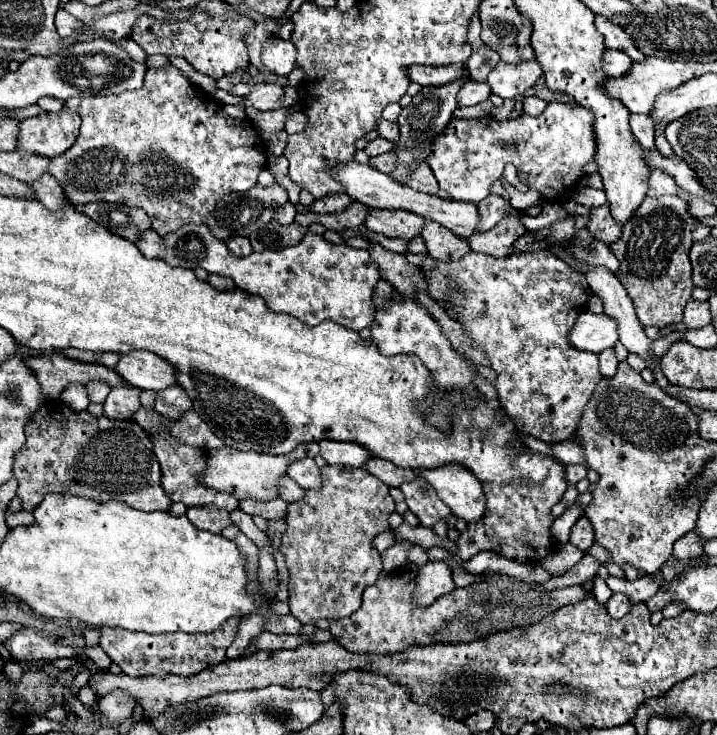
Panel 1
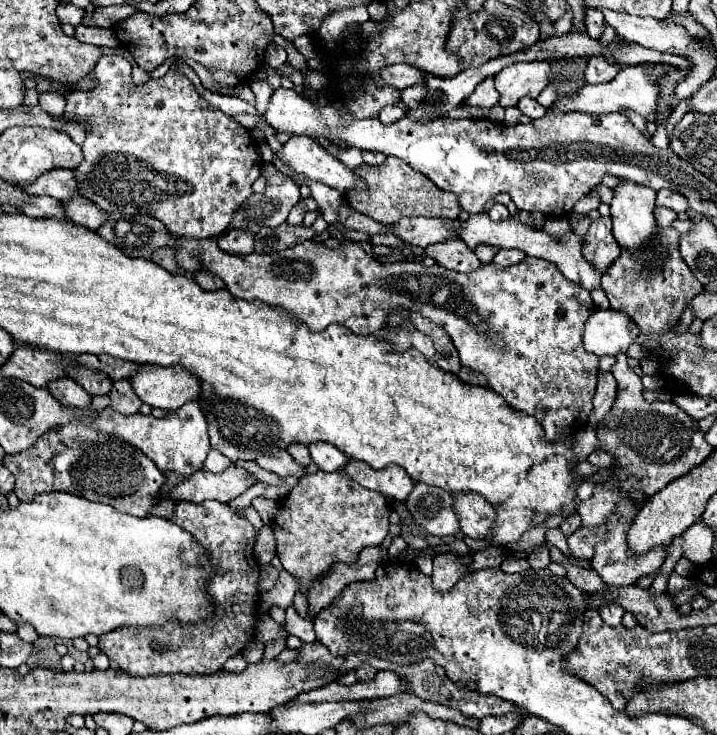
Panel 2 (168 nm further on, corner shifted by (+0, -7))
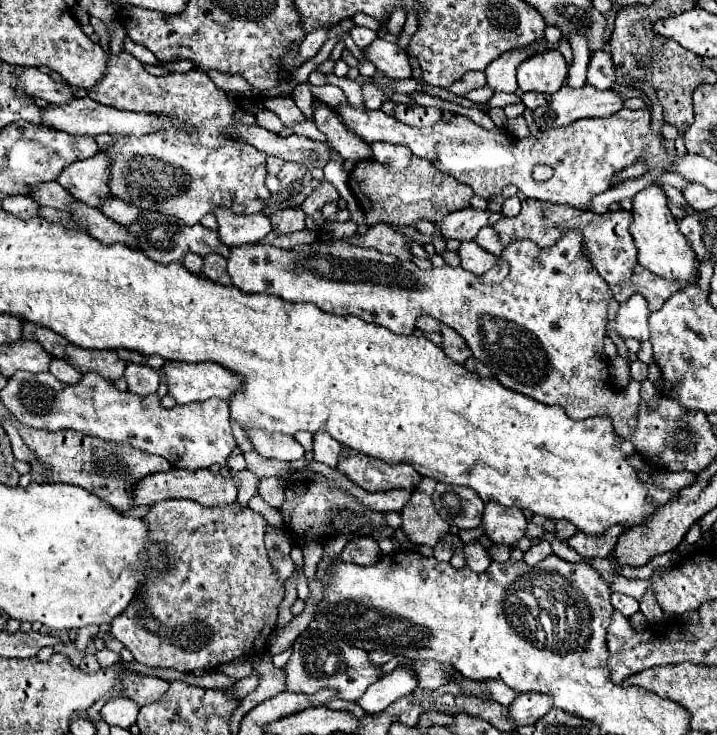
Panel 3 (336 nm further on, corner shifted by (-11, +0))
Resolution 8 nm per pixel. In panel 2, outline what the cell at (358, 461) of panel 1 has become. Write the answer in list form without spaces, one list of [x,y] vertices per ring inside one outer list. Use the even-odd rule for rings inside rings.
[[[314,442],[308,444],[310,450],[310,458],[312,462],[318,466],[318,470],[322,472],[332,472],[332,470],[340,470],[346,462],[348,456],[344,456],[336,446],[328,444],[328,442]]]

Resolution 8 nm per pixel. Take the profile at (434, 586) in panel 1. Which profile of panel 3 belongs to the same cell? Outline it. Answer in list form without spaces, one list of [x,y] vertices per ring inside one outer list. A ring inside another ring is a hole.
[[[471,541],[465,545],[465,567],[469,567],[475,573],[481,573],[489,567],[489,563],[491,563],[491,555],[481,543]]]

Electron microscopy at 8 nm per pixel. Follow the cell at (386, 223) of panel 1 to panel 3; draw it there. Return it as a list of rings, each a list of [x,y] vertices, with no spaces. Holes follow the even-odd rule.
[[[473,207],[453,211],[443,217],[441,223],[435,223],[443,239],[459,239],[459,241],[471,241],[479,233],[479,229],[493,225],[499,221],[503,215],[501,213],[491,213],[491,211],[477,211]]]

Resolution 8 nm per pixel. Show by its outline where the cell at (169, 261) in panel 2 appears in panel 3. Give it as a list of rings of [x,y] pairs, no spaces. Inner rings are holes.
[[[187,253],[185,257],[183,257],[183,261],[181,261],[191,273],[197,273],[197,275],[203,275],[203,271],[201,271],[201,267],[203,267],[203,259],[199,257],[199,255],[195,255],[195,253]]]

